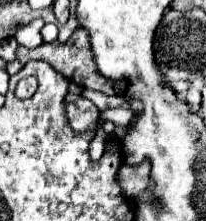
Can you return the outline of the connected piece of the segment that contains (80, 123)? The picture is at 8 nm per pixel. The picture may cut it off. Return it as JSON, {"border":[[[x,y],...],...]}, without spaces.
{"border":[[[67,93],[65,107],[67,107],[67,117],[69,117],[69,123],[71,123],[73,129],[77,129],[77,131],[83,131],[83,129],[97,131],[99,109],[89,99],[75,95],[75,93]]]}

